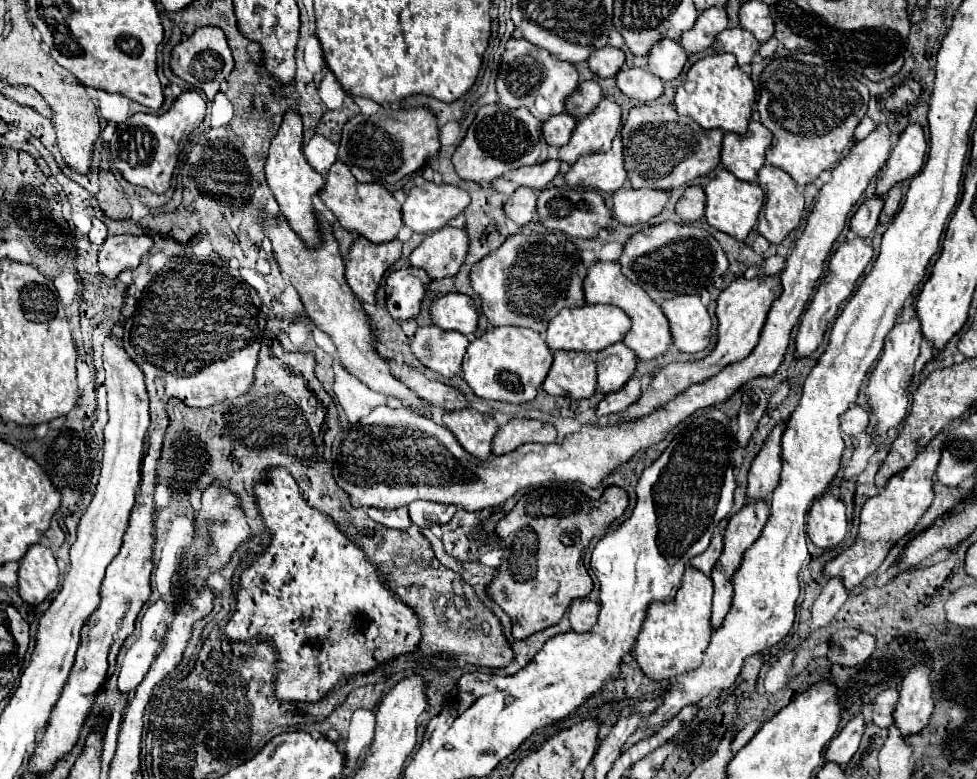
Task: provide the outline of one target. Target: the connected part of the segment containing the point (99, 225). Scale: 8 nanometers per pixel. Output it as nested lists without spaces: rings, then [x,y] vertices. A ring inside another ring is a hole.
[[[92,219],[92,229],[90,229],[90,233],[88,233],[90,243],[94,243],[94,245],[102,245],[104,239],[106,239],[106,235],[108,235],[106,225],[104,225],[100,219]]]

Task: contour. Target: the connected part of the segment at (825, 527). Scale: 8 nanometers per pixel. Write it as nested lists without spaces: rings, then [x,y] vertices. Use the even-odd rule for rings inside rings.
[[[832,493],[820,495],[810,507],[806,531],[816,547],[822,549],[836,547],[846,537],[848,531],[848,517],[844,503]]]

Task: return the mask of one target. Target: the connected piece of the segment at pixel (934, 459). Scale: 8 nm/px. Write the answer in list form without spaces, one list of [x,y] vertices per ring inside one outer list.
[[[940,433],[936,439],[932,439],[932,443],[928,443],[928,447],[912,461],[912,465],[908,469],[892,475],[892,479],[888,479],[886,487],[876,497],[870,497],[864,503],[862,513],[860,513],[860,529],[858,529],[860,541],[854,541],[852,547],[848,547],[838,557],[828,561],[822,571],[824,577],[828,577],[828,579],[840,577],[846,589],[854,589],[882,565],[888,551],[892,549],[892,543],[896,543],[900,537],[908,535],[916,527],[918,519],[930,507],[932,497],[934,497],[932,475],[940,461],[940,447],[944,443],[944,437],[946,437],[946,433]]]

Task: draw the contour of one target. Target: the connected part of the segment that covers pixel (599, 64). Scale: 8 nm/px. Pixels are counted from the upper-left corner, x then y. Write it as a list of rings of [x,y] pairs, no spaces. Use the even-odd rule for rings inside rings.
[[[606,45],[602,49],[596,49],[590,59],[588,59],[588,65],[590,65],[590,71],[604,79],[604,77],[614,77],[622,65],[624,65],[624,51],[622,49],[616,49],[612,45]]]

